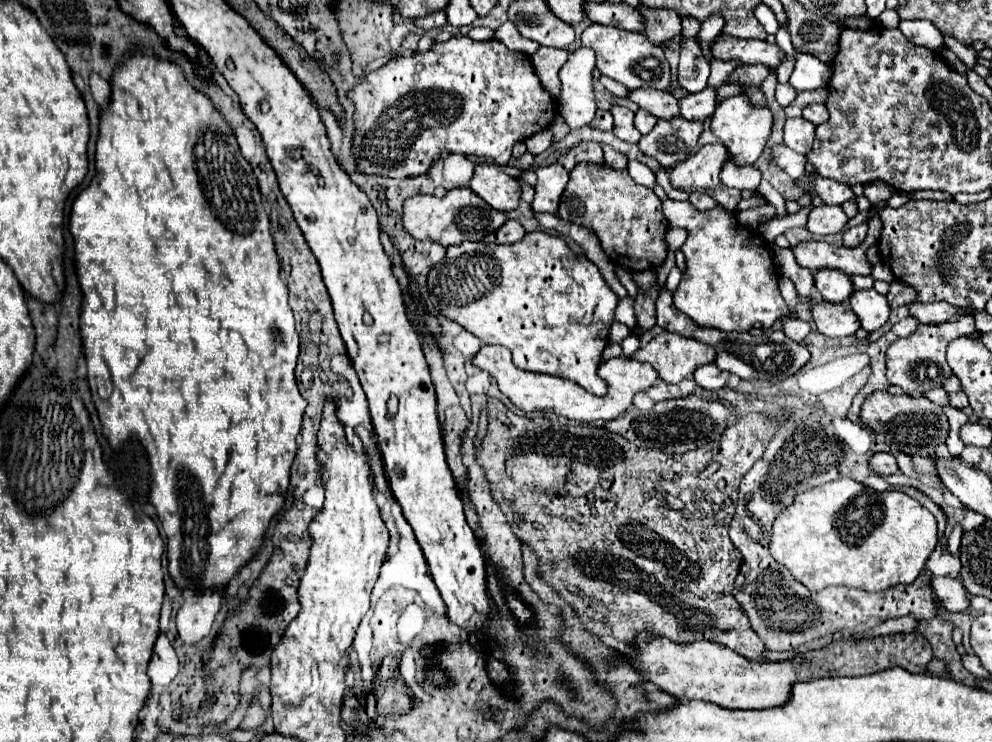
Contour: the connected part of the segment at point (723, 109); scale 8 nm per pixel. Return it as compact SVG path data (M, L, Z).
M736 94L720 102L712 116L712 132L720 138L720 142L728 148L730 156L736 160L736 164L754 164L758 156L762 154L770 132L772 132L772 112L768 106L754 106L748 96Z

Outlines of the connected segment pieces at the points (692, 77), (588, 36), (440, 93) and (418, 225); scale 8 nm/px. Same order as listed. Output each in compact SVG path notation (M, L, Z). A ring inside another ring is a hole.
M682 38L678 82L688 92L700 92L706 88L710 76L710 64L704 58L696 38Z
M590 24L582 34L582 44L596 52L598 70L602 74L614 78L626 88L630 90L636 90L636 88L668 90L670 88L670 64L664 52L658 46L654 46L644 34L602 26L602 24Z
M452 36L428 52L416 52L408 58L392 58L388 64L370 72L360 84L356 84L348 92L348 98L356 104L354 156L360 172L386 178L426 174L434 158L440 158L444 150L464 156L488 156L494 158L496 164L508 164L512 146L534 132L548 128L558 114L558 108L542 86L528 54L512 52L494 38L476 42L470 36Z
M468 186L452 188L442 198L436 196L414 196L404 202L404 228L416 238L416 240L434 240L442 246L458 246L464 240L482 240L490 232L496 232L508 216L500 210L494 210L492 206L484 204L476 192L472 192Z

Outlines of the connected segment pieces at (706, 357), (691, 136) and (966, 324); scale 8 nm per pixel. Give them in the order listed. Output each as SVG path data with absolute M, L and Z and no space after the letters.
M666 332L652 338L630 358L652 364L658 376L666 382L682 382L684 378L692 376L698 366L714 362L716 352L704 342Z
M684 118L658 120L648 136L642 136L638 148L642 154L658 160L664 168L674 168L686 160L694 150L702 134L702 122L690 122Z
M962 316L956 322L948 324L918 324L918 328L906 336L898 338L890 344L886 352L886 366L888 366L888 382L900 386L906 394L922 394L930 388L938 388L944 384L944 380L950 376L950 366L946 362L946 348L954 338L960 338L964 334L974 332L974 318Z

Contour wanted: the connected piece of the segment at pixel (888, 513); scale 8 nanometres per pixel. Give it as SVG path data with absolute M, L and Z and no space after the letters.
M842 478L802 492L772 528L770 552L808 590L848 586L868 592L914 582L938 544L936 518L918 500L898 490L876 492Z

